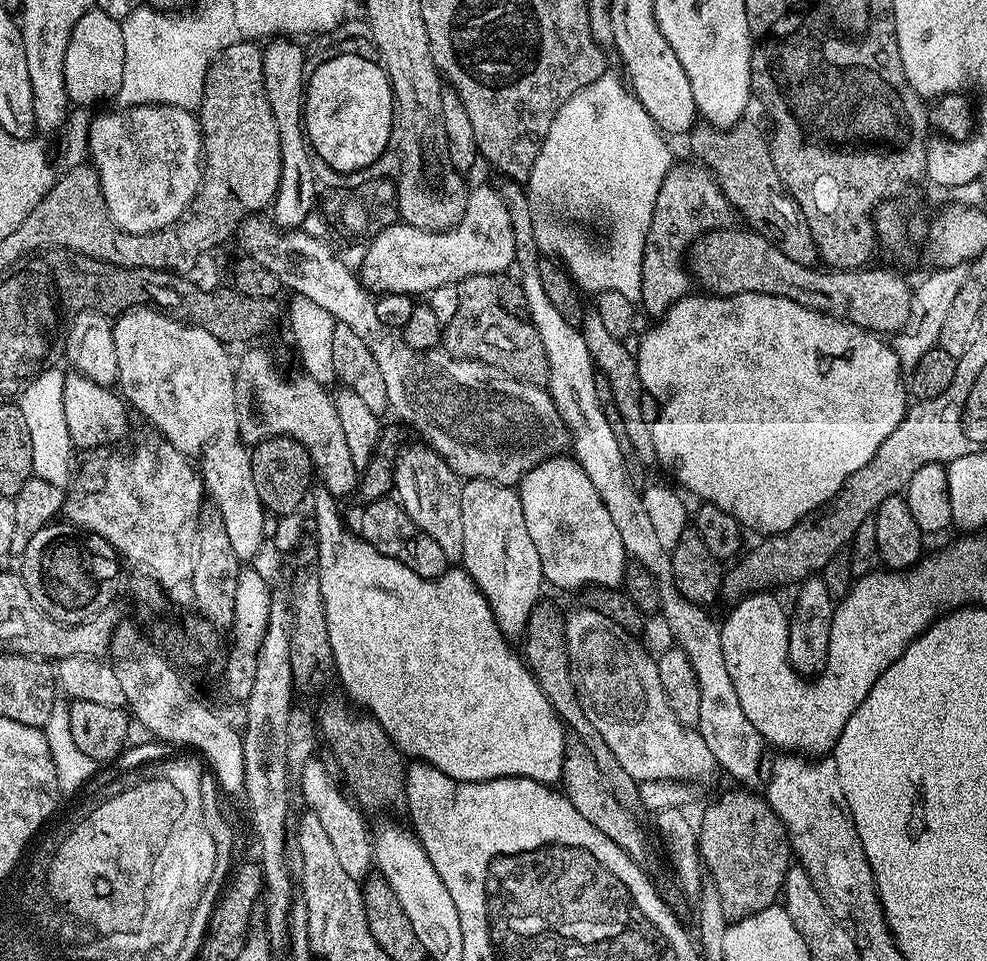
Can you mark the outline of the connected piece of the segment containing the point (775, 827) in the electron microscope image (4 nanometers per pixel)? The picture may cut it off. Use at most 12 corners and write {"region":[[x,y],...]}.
{"region":[[733,787],[696,847],[729,921],[781,899],[794,857],[767,799]]}

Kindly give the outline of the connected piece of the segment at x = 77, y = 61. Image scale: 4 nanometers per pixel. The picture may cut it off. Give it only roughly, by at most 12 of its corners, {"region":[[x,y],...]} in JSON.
{"region":[[97,10],[78,18],[64,55],[76,104],[122,90],[120,21]]}

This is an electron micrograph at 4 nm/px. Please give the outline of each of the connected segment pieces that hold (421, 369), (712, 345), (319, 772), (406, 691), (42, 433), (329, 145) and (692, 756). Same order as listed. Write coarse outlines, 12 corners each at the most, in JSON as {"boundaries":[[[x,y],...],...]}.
{"boundaries":[[[305,230],[243,251],[370,346],[391,415],[452,471],[519,485],[569,447],[552,395],[416,351]],[[689,294],[635,345],[659,467],[759,534],[898,430],[895,347]],[[317,758],[300,768],[300,796],[318,814],[350,878],[374,868],[365,813]],[[316,496],[353,705],[455,780],[560,780],[566,725],[463,567]],[[41,369],[19,404],[35,477],[63,487],[74,445],[65,371]],[[321,60],[303,131],[338,174],[392,138],[392,84],[376,60]],[[606,614],[564,622],[590,726],[637,782],[704,784],[699,730]]]}

